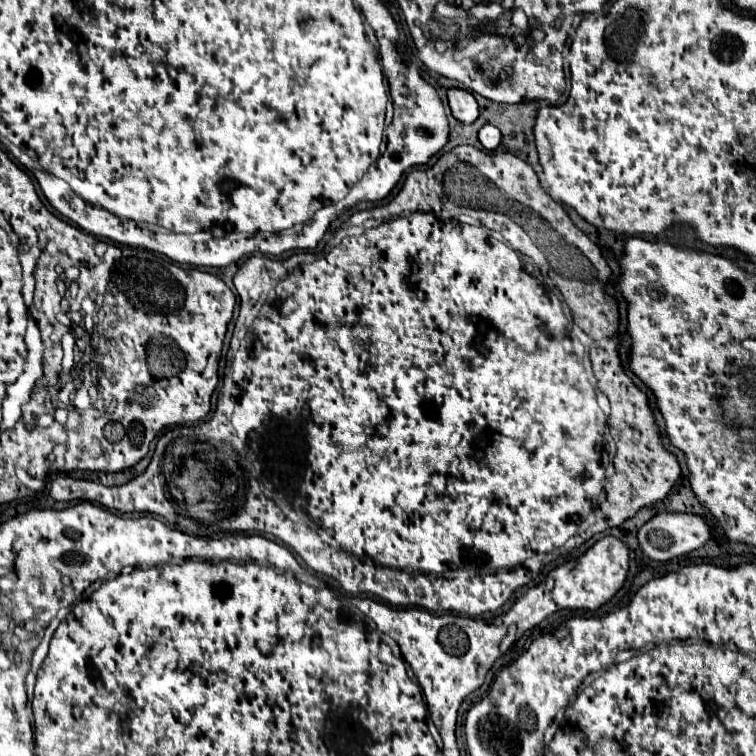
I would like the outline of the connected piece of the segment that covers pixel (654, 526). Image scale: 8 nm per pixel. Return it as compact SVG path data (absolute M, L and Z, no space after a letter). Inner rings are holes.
M661 513L647 521L637 541L649 559L669 561L693 549L699 549L709 539L709 527L697 515L687 513Z

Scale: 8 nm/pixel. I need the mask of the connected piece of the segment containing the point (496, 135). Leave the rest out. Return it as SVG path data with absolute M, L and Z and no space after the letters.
M483 125L479 129L479 141L487 151L495 151L501 143L501 131L495 125Z

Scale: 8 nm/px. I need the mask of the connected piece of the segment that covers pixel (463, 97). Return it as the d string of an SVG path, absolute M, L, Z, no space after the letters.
M449 89L447 97L449 97L449 109L457 121L473 123L479 117L479 105L469 91Z

